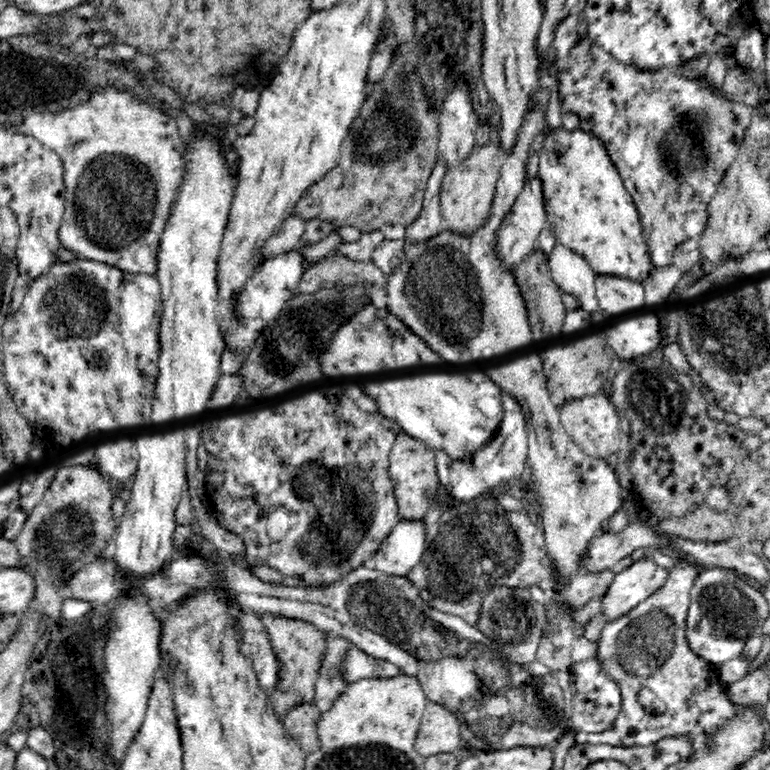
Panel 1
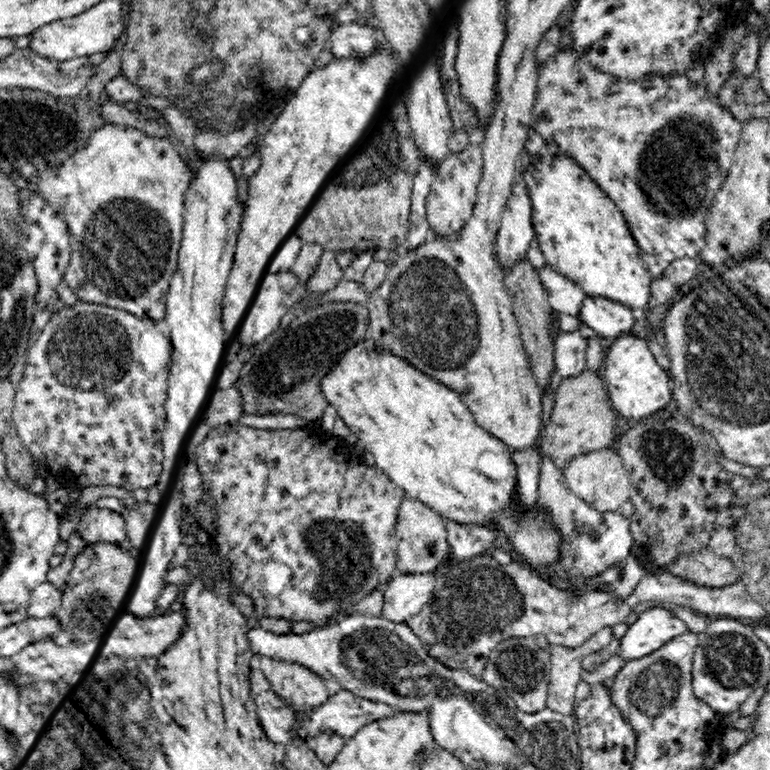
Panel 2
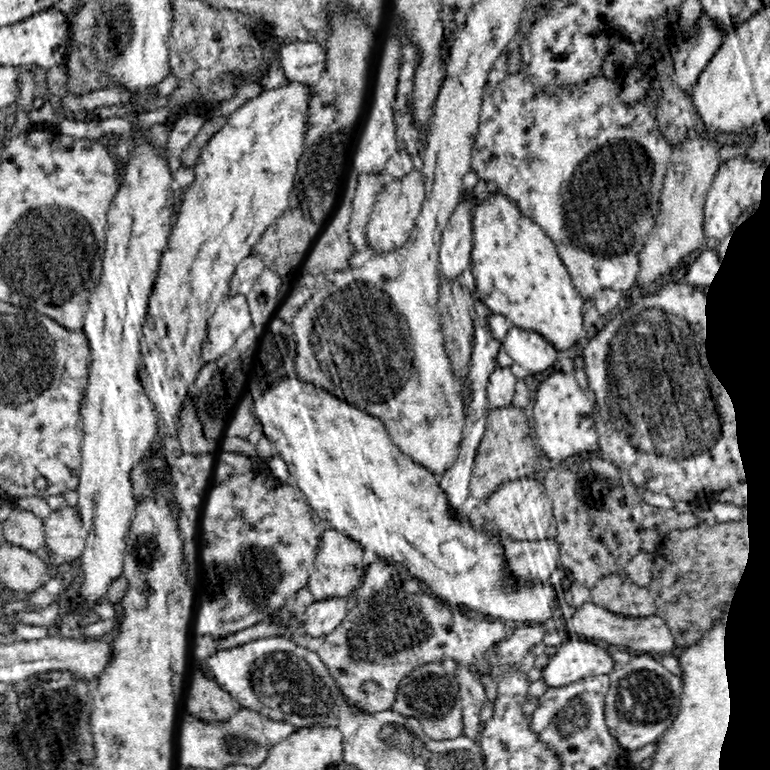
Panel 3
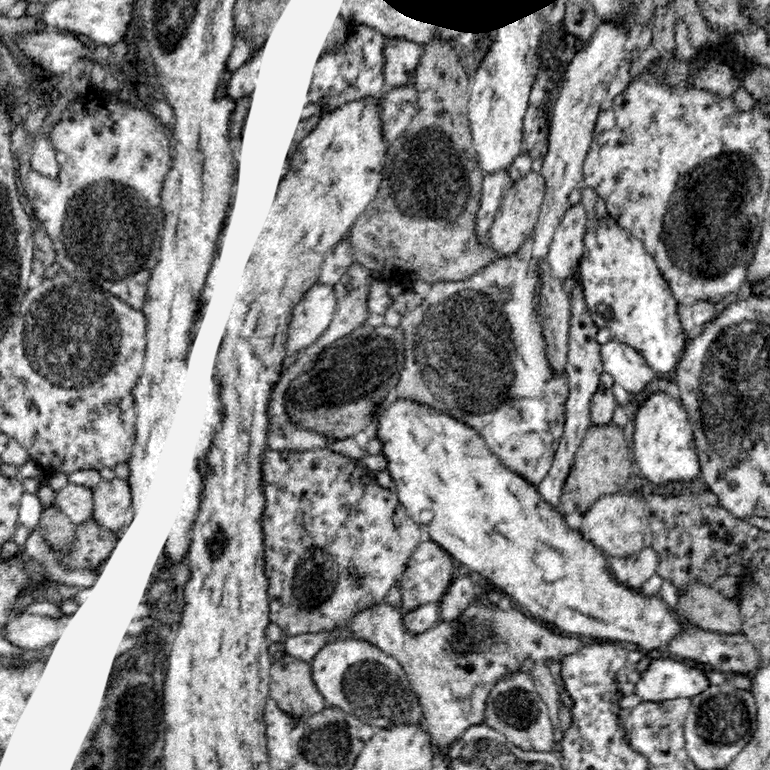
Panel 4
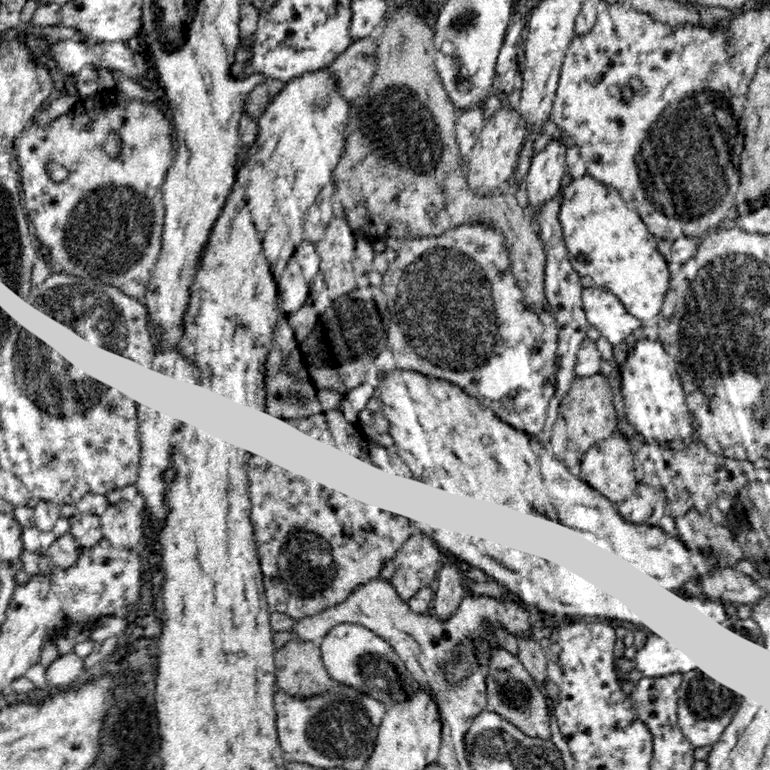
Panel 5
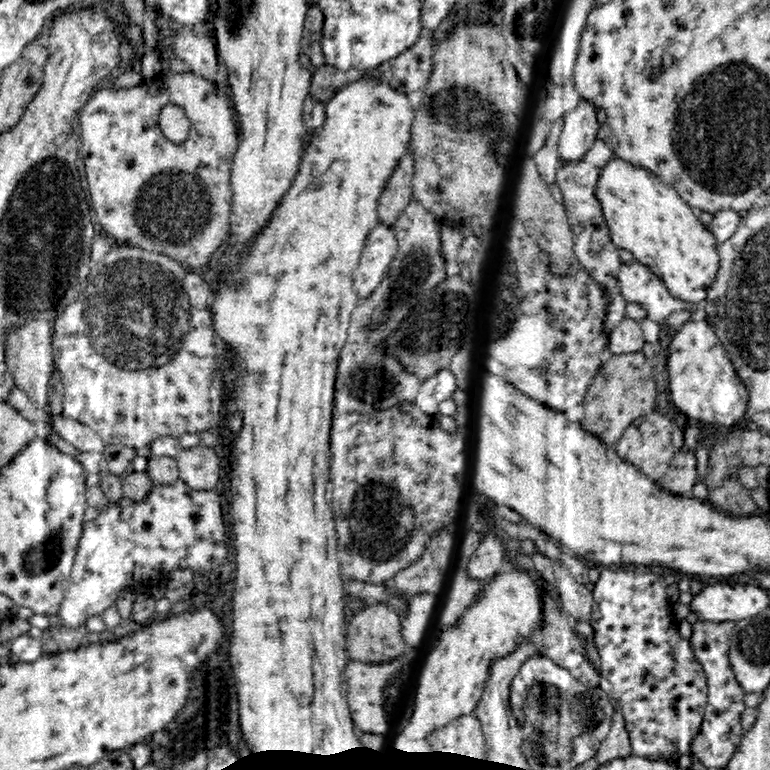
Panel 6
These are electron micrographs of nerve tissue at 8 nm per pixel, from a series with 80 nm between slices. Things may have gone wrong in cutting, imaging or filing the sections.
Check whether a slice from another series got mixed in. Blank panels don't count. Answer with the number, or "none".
none

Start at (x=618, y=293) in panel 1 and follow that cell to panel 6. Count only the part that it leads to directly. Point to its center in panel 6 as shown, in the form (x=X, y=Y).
(x=639, y=285)

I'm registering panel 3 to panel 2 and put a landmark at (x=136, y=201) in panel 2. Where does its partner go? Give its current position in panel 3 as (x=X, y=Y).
(x=64, y=210)

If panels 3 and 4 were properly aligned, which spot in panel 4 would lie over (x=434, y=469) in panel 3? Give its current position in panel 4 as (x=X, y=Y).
(x=529, y=480)

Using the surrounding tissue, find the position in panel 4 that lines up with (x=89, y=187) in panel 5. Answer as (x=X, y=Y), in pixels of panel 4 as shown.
(x=85, y=185)

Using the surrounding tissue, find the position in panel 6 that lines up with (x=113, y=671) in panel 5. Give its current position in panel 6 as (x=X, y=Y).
(x=189, y=620)

